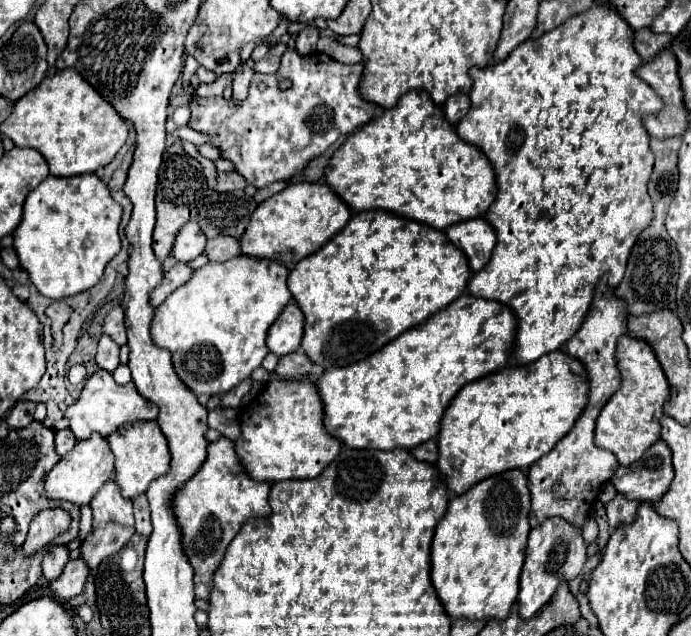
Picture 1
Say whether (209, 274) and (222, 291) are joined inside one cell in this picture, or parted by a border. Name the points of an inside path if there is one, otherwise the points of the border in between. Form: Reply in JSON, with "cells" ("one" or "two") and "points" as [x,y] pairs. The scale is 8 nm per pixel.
{"cells":"one","points":[[217,294]]}

